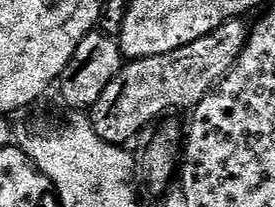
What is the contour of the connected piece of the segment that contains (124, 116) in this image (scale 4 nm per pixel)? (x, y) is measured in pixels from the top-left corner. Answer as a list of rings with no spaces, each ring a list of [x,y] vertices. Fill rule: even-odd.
[[[231,19],[212,33],[189,45],[157,57],[129,60],[123,64],[112,84],[104,89],[100,101],[89,110],[90,124],[96,135],[109,144],[125,146],[144,127],[168,111],[190,111],[217,87],[234,67],[249,39],[249,26]]]

